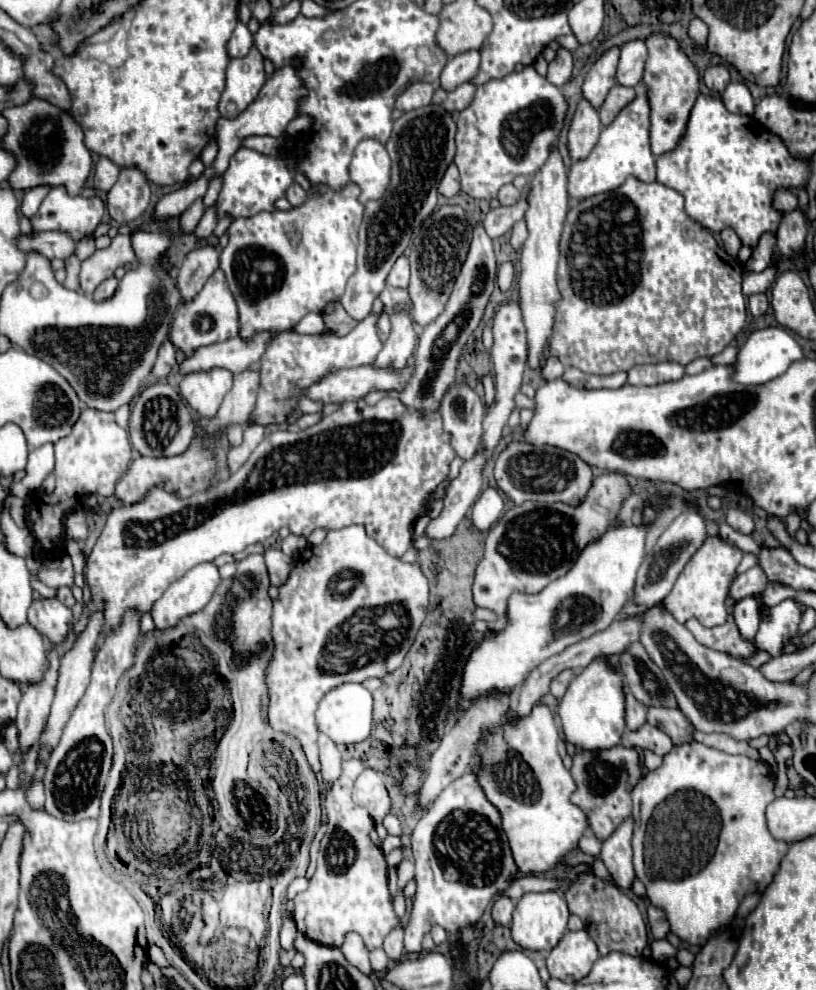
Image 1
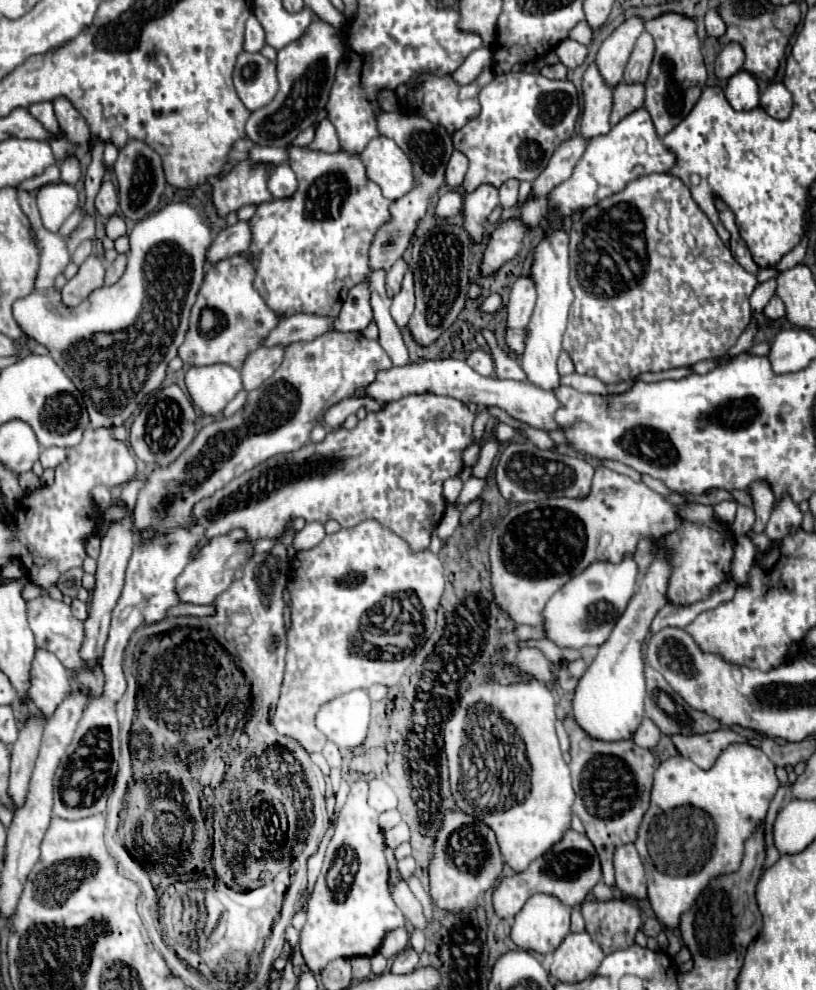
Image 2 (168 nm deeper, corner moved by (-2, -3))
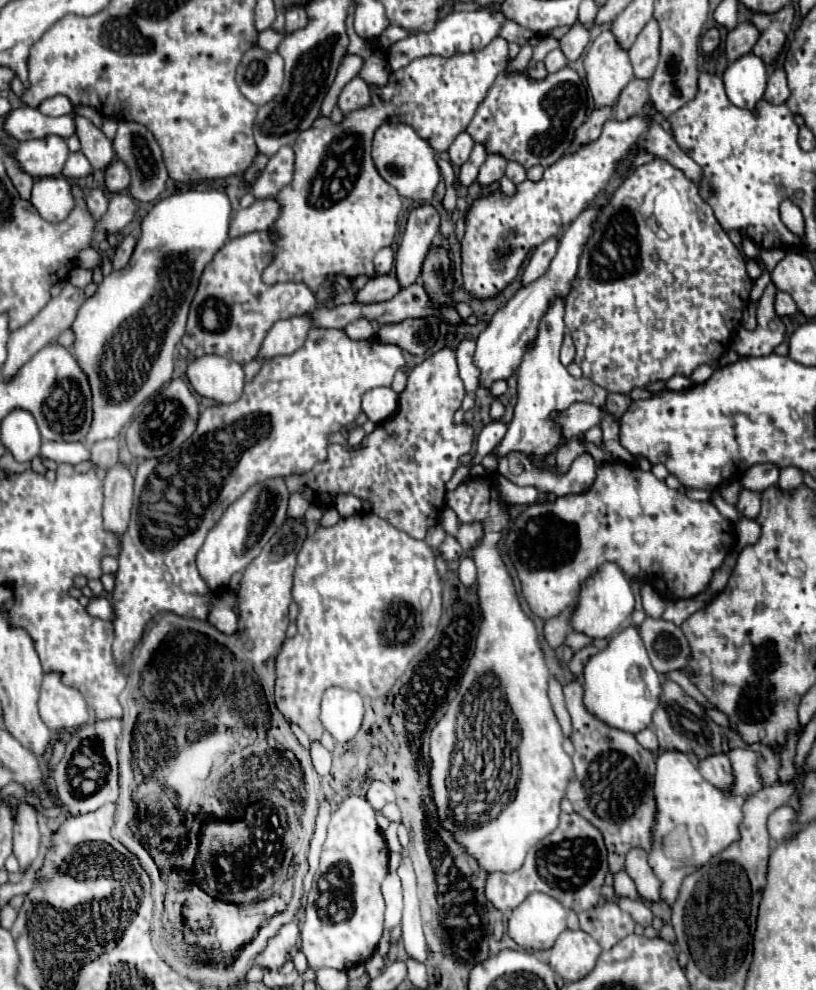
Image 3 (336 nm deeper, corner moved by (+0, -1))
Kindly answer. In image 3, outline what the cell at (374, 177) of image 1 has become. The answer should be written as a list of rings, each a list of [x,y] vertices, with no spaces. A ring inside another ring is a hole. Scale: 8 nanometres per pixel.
[[[382,123],[372,141],[372,159],[386,183],[390,183],[400,197],[412,201],[428,201],[440,181],[436,165],[436,151],[404,123]]]

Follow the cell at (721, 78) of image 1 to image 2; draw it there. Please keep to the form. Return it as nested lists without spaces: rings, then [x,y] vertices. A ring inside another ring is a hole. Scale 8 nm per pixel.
[[[728,43],[716,57],[716,75],[720,79],[730,79],[744,65],[744,51],[738,43]]]

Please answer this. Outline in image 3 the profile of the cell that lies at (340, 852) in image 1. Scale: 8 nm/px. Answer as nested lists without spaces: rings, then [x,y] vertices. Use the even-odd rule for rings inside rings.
[[[350,795],[346,797],[338,811],[332,815],[328,825],[328,837],[322,847],[320,867],[314,875],[312,891],[306,903],[306,917],[300,927],[302,953],[308,959],[308,967],[332,967],[332,969],[350,969],[352,965],[364,963],[376,951],[384,931],[384,899],[380,893],[380,883],[388,873],[388,845],[380,827],[376,825],[376,811],[368,805],[366,797]]]

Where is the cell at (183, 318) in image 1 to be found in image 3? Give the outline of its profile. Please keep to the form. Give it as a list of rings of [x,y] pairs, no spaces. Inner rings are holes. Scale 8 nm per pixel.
[[[254,231],[226,241],[216,257],[206,265],[190,305],[186,335],[182,337],[182,345],[194,357],[212,353],[246,365],[258,355],[264,335],[276,321],[298,317],[318,307],[312,291],[302,283],[262,283],[260,275],[272,261],[274,239],[276,237],[268,231]]]

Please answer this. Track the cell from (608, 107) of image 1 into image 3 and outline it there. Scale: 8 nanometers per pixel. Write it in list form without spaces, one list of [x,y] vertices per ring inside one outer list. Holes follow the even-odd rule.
[[[632,79],[620,93],[618,103],[614,105],[614,117],[618,121],[630,119],[634,115],[644,113],[644,107],[648,103],[648,81],[644,79]]]

